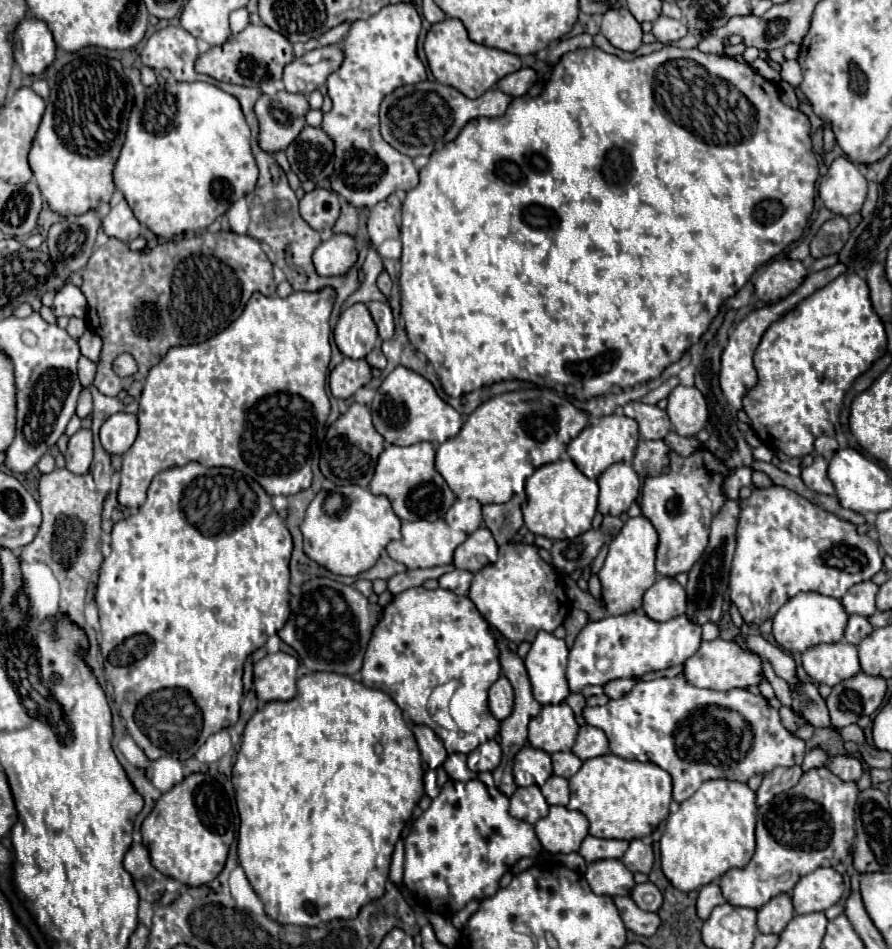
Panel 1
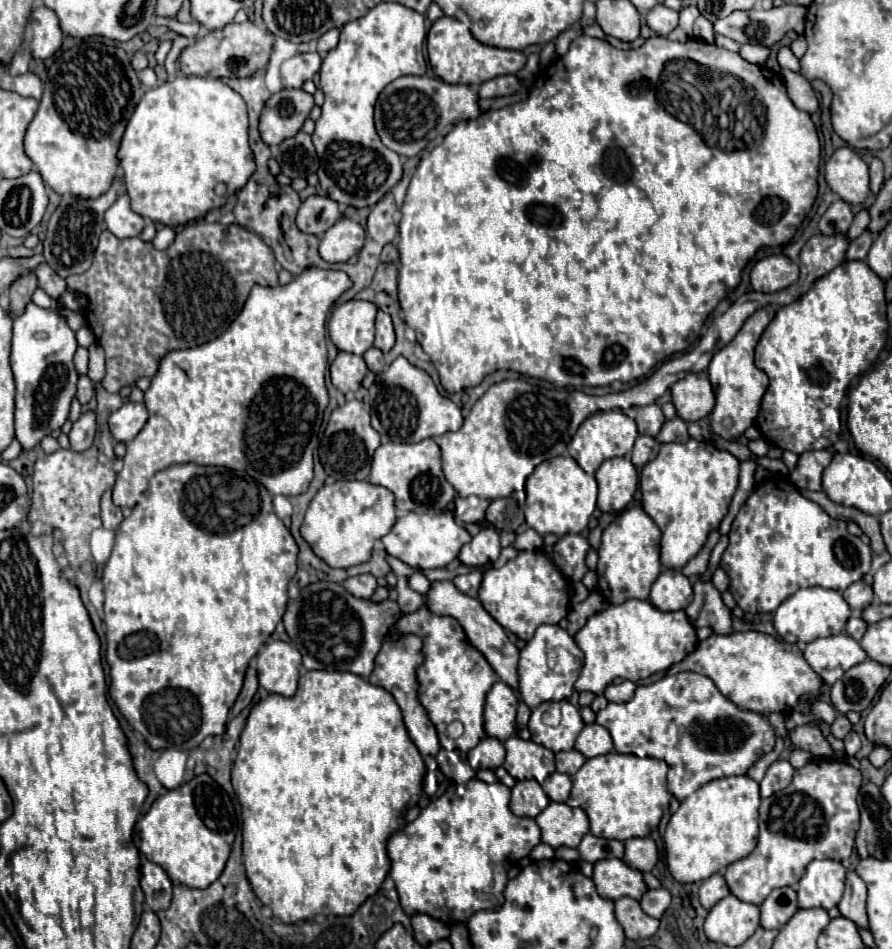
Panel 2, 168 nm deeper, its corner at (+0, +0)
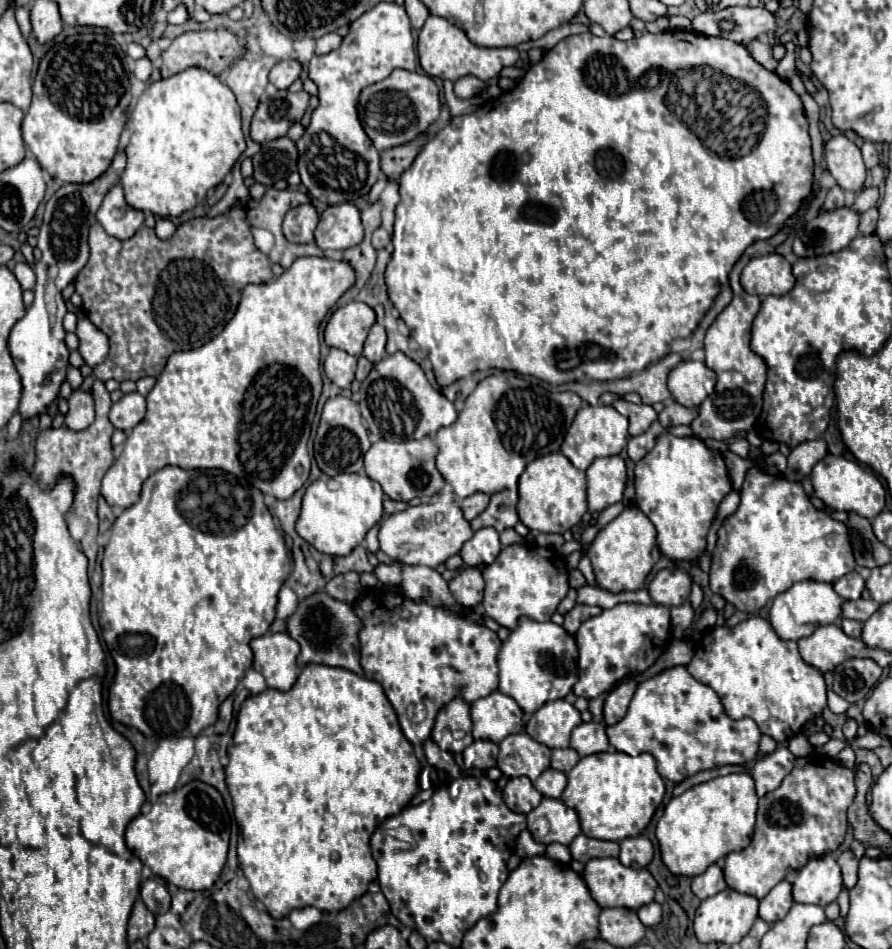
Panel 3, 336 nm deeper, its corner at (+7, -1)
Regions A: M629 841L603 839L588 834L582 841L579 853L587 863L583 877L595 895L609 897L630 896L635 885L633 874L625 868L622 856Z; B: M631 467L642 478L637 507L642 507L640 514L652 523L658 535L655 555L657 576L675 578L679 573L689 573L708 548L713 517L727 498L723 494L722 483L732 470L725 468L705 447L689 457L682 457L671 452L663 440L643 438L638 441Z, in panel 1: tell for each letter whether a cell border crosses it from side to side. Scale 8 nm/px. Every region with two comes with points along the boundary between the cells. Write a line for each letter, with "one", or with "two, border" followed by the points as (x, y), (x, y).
A: two, border (621, 860), (618, 858), (601, 858), (587, 864)
B: two, border (671, 452), (666, 473), (648, 476), (642, 480)

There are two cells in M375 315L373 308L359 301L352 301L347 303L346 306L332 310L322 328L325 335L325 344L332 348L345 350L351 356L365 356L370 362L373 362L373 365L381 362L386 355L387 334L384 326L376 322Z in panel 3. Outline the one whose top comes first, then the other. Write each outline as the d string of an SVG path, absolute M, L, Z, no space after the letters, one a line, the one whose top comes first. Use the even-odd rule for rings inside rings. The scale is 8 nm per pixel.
M359 301L332 310L322 328L325 344L359 357L363 353L369 329L376 322L375 315L373 308Z
M374 322L364 342L362 356L373 362L373 365L381 362L386 355L387 334L383 327L378 322Z

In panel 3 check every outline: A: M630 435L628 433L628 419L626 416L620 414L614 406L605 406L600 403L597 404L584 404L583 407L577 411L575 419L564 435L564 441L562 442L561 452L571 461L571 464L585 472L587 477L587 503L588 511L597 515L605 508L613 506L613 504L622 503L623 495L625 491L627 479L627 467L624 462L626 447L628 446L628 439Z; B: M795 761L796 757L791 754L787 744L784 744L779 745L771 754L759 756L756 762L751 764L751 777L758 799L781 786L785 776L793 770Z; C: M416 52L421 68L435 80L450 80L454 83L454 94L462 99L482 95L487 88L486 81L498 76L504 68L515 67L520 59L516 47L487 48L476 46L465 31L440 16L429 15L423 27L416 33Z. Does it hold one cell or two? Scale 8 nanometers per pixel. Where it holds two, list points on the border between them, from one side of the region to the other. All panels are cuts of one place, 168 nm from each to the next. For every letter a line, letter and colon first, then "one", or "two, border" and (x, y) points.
A: two, border (622, 454), (597, 457), (585, 471)
B: one
C: two, border (485, 81), (474, 75), (467, 74), (460, 77), (454, 83)

